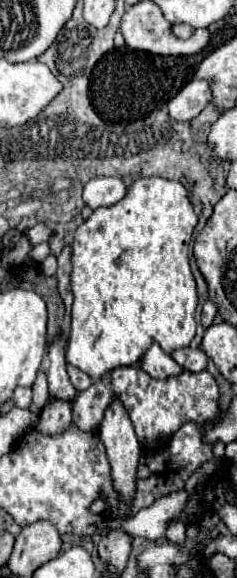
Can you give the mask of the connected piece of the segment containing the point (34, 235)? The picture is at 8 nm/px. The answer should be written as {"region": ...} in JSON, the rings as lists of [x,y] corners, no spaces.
{"region":[[[35,224],[33,228],[25,230],[23,234],[27,236],[27,240],[29,240],[29,244],[31,244],[31,246],[37,246],[37,244],[41,244],[41,242],[47,242],[47,240],[49,240],[51,230],[49,230],[45,224]]]}

